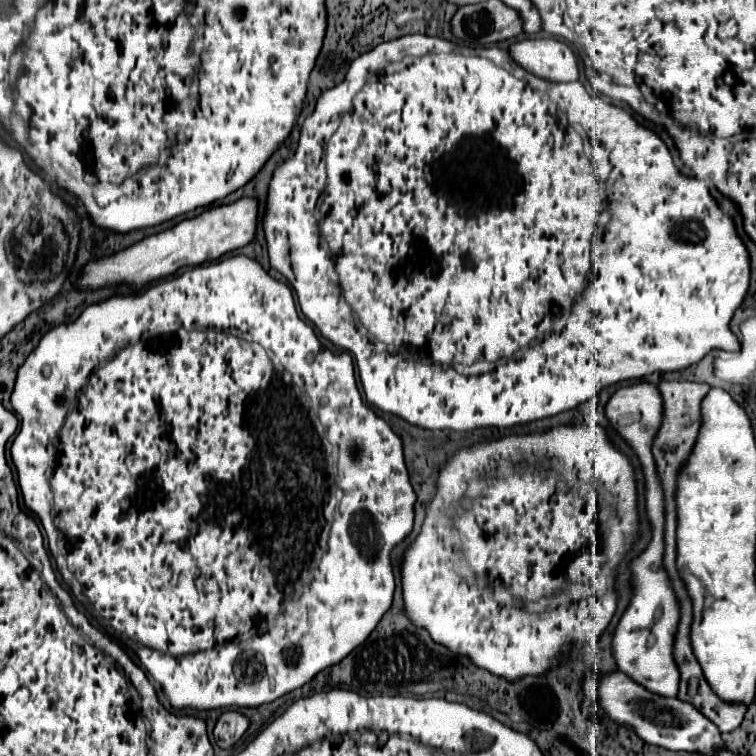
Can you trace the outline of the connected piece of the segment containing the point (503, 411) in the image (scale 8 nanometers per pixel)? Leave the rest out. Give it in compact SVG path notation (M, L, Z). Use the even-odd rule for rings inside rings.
M422 34L402 36L398 40L384 42L374 50L358 56L352 62L344 82L324 92L316 104L314 114L304 120L294 158L280 164L270 182L268 210L264 218L268 256L272 268L284 274L286 280L290 280L292 288L296 290L302 314L316 324L316 328L324 338L328 338L332 344L348 350L354 356L360 382L370 404L378 406L384 412L396 414L414 426L422 426L428 430L450 428L450 430L466 432L480 426L508 428L576 408L578 404L596 396L602 388L624 380L642 378L654 372L684 370L700 362L712 348L730 350L730 352L740 350L740 342L730 332L728 324L748 292L748 284L750 284L748 250L738 238L732 218L716 204L706 184L702 180L682 176L676 170L678 168L674 166L666 144L654 132L642 128L626 110L590 94L586 86L580 82L550 84L546 80L540 80L528 74L526 70L522 72L522 68L510 60L508 52L500 48L470 48L466 44L448 42L442 38L430 38ZM558 117L566 117L564 120L568 122L568 126L582 138L584 154L572 148L572 140L568 136L566 124ZM318 178L326 178L324 194L321 194L322 187L318 187ZM322 242L330 246L330 254L322 246ZM590 268L594 268L594 280L586 286ZM334 270L338 270L336 272L338 282L334 282L328 276ZM340 298L350 306L358 322L366 326L368 334L378 338L382 344L386 344L390 352L378 352L376 346L358 332L356 324L346 328L344 318L340 318L340 310L338 310ZM562 310L572 310L572 312L564 328L560 332L554 332L554 322ZM520 348L526 348L524 354L520 358L512 358L512 354ZM420 360L430 360L432 364L450 364L450 362L474 364L476 360L490 360L490 362L506 360L506 364L498 364L496 370L480 376L416 376L416 372L420 372L418 366L428 364Z

